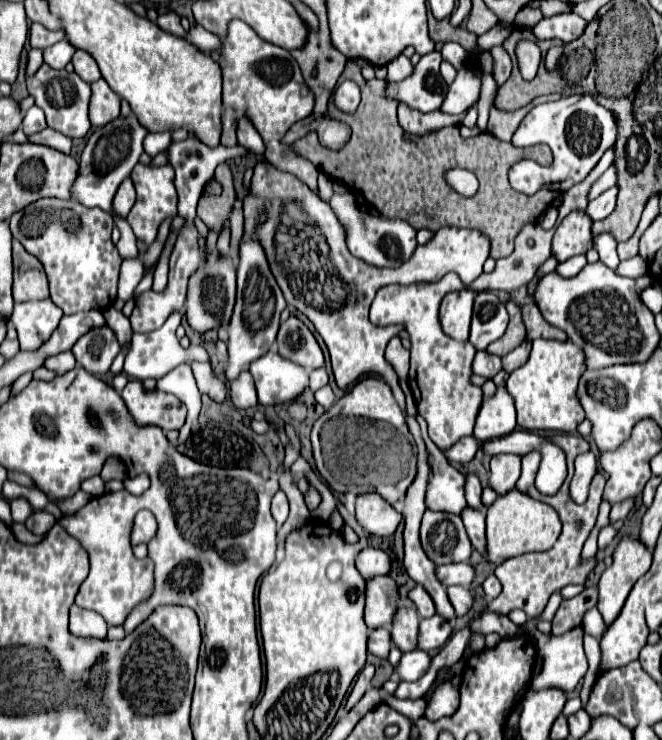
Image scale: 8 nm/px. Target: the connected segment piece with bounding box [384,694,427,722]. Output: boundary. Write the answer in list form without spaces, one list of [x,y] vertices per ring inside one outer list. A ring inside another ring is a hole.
[[[388,694],[388,696],[384,696],[384,700],[386,700],[388,706],[392,706],[396,712],[400,712],[406,718],[410,718],[412,722],[424,716],[427,706],[427,703],[422,698],[420,700],[396,700],[394,696]]]

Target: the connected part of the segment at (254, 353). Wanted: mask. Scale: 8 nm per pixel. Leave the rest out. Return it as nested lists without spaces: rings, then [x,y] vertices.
[[[244,234],[238,244],[238,254],[240,254],[238,296],[236,296],[236,306],[234,306],[234,314],[230,320],[230,340],[228,340],[228,358],[230,360],[226,366],[228,380],[234,380],[240,374],[240,370],[248,368],[250,362],[264,356],[270,350],[270,346],[276,340],[280,314],[286,308],[286,300],[270,272],[262,244],[256,238]]]

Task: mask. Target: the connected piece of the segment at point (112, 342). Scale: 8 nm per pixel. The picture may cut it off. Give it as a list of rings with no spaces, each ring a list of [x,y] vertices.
[[[108,326],[92,328],[72,348],[76,362],[90,374],[106,374],[120,352],[116,336]]]

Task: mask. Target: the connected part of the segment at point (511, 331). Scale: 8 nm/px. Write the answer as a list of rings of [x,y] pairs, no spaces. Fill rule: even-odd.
[[[508,300],[506,302],[506,310],[510,314],[510,324],[508,324],[508,330],[506,334],[492,342],[486,352],[488,354],[496,354],[496,356],[506,356],[508,352],[512,352],[516,346],[520,346],[524,340],[526,340],[526,328],[524,328],[524,322],[522,322],[522,308],[514,302],[514,300]]]

